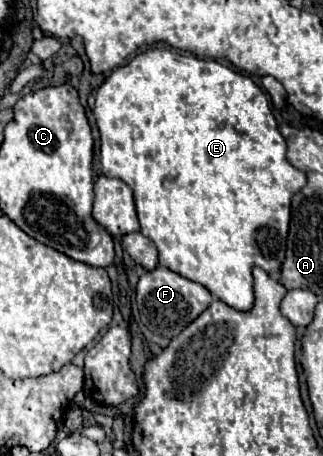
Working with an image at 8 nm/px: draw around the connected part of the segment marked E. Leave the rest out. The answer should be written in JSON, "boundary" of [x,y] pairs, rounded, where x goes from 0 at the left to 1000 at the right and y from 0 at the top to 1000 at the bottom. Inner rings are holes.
{"boundary":[[[461,110],[449,118],[418,123],[387,145],[368,145],[344,158],[344,167],[313,184],[300,197],[300,224],[288,237],[307,289],[313,289],[313,377],[337,390],[368,390],[418,417],[418,452],[430,469],[437,513],[474,526],[492,553],[492,579],[635,627],[666,654],[690,658],[703,671],[728,680],[777,680],[783,675],[783,583],[814,588],[833,605],[864,601],[876,570],[882,570],[882,539],[889,539],[889,509],[901,482],[901,434],[950,404],[944,377],[901,364],[882,346],[882,303],[870,298],[836,221],[814,206],[814,197],[765,167],[740,156],[715,154],[666,132],[616,132],[598,123],[560,123],[554,114],[523,110]]]}

